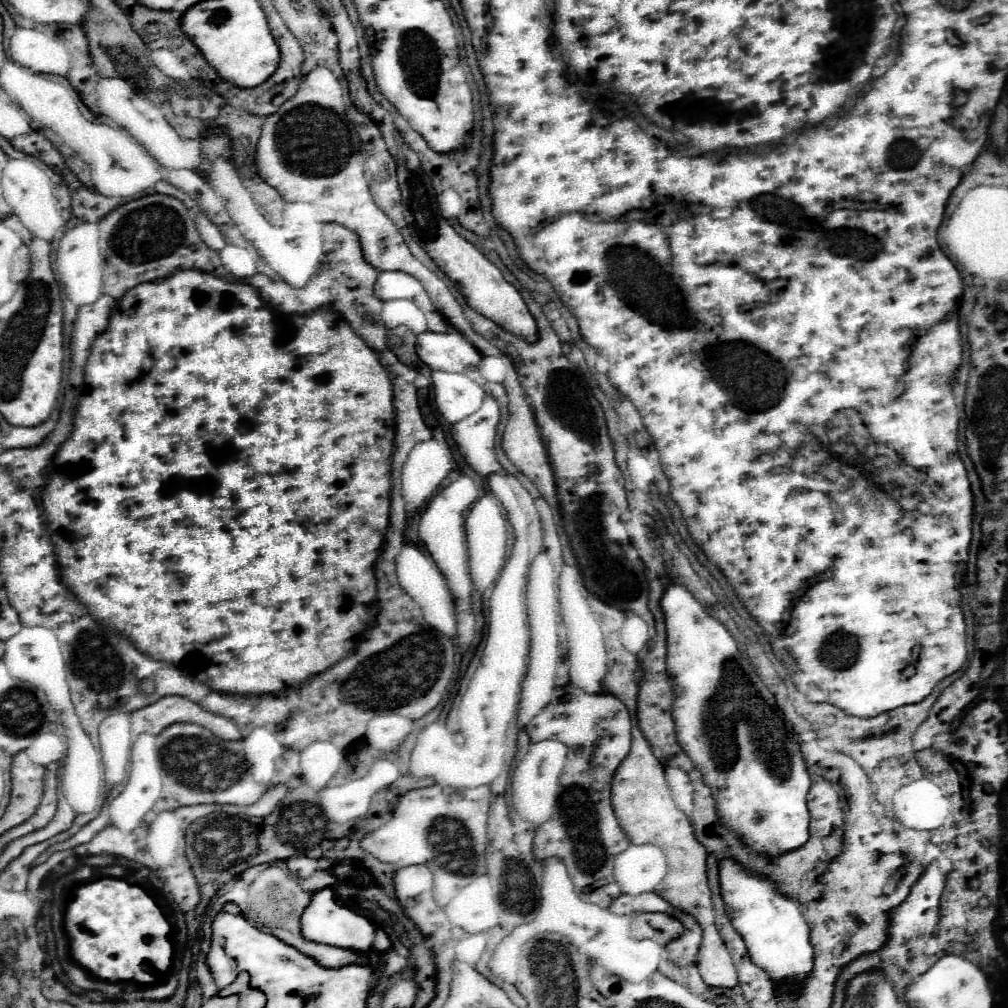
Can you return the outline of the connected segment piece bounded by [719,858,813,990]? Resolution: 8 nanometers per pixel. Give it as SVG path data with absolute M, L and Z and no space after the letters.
M735 858L719 860L719 886L721 886L725 910L731 918L733 928L741 934L741 938L745 942L745 946L749 950L749 958L759 968L763 968L781 988L785 988L785 990L797 988L799 982L803 982L803 978L813 968L813 946L809 942L809 926L799 910L799 902L781 894L773 880L759 876L759 874L749 874L747 868L741 862L737 862Z

